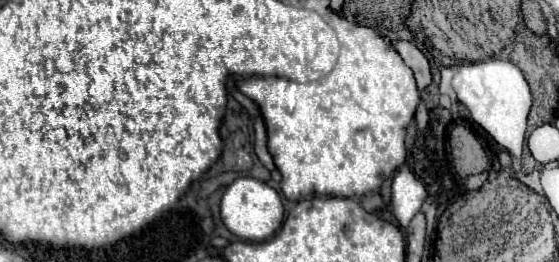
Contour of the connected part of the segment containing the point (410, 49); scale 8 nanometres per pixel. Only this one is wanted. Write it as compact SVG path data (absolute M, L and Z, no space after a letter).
M397 41L395 49L403 57L403 61L413 69L415 79L417 79L417 89L419 93L423 93L431 85L431 69L429 69L427 57L411 41Z

